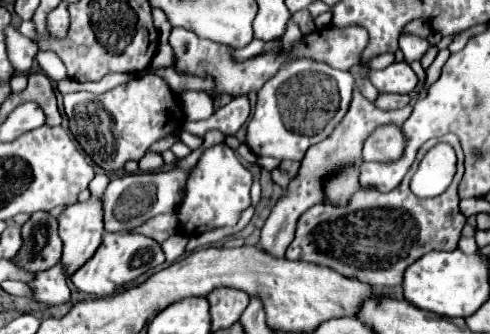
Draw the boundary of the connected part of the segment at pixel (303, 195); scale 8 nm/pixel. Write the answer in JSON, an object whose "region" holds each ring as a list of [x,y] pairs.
{"region":[[[359,90],[353,92],[353,100],[349,104],[349,110],[345,114],[345,118],[337,124],[337,128],[333,130],[333,134],[329,138],[325,138],[319,144],[313,144],[305,158],[301,160],[301,170],[299,174],[289,182],[287,194],[279,198],[279,202],[275,204],[275,208],[271,210],[263,230],[261,230],[261,240],[259,240],[259,248],[267,254],[271,254],[273,258],[283,258],[287,246],[293,242],[293,234],[295,234],[295,224],[297,218],[309,210],[311,206],[323,202],[323,190],[321,190],[321,182],[335,172],[341,166],[349,166],[353,162],[357,162],[361,158],[361,146],[365,142],[365,138],[369,138],[369,134],[379,128],[379,126],[389,126],[389,124],[397,124],[401,126],[413,112],[413,106],[405,106],[401,110],[379,110],[375,104],[371,104]]]}

